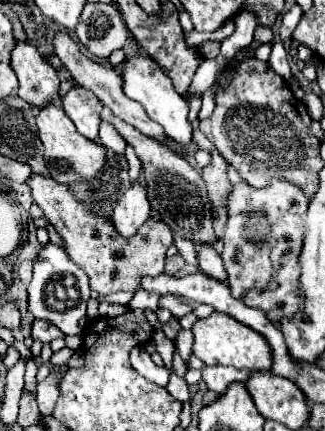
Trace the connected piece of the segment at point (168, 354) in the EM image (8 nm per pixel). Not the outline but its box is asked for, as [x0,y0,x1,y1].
[153,332,175,368]

